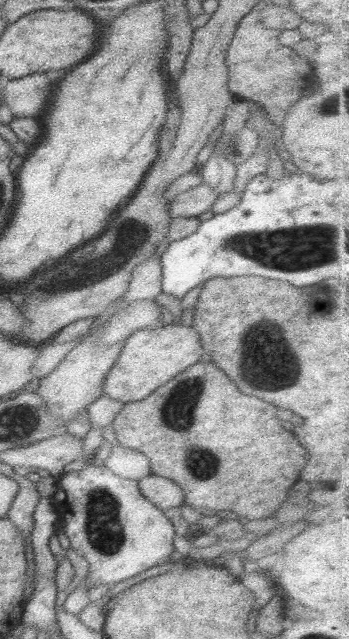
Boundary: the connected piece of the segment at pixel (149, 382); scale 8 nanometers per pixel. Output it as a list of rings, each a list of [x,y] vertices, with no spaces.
[[[172,323],[164,328],[142,328],[128,338],[118,362],[107,374],[104,394],[114,400],[122,400],[124,404],[130,403],[130,400],[140,401],[150,396],[158,386],[170,382],[181,372],[194,366],[203,353],[200,336],[193,326]]]

